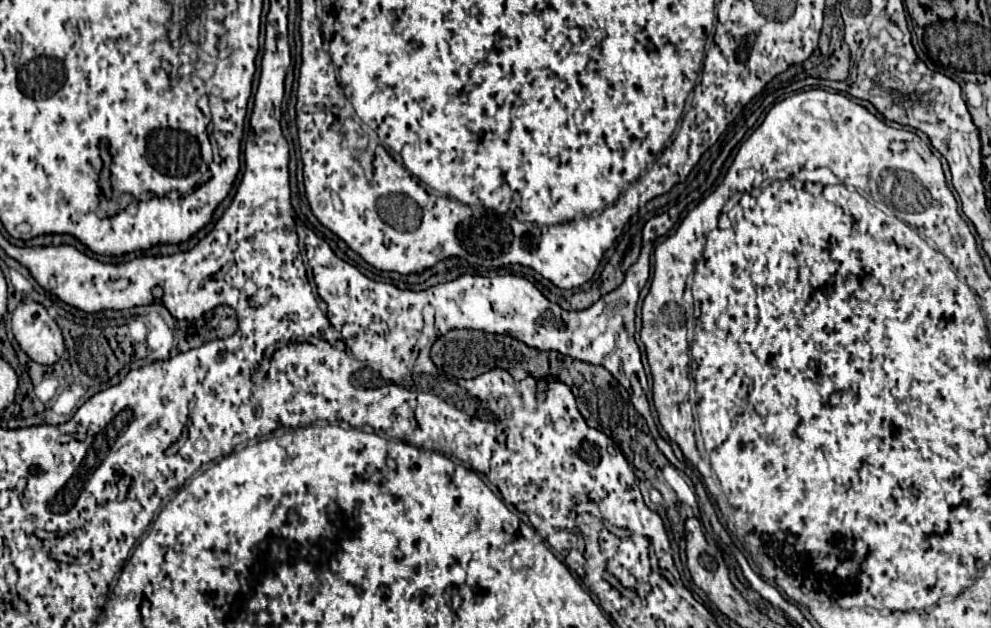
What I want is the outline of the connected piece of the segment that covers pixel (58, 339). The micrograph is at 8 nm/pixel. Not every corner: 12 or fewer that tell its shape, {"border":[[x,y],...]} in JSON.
{"border":[[40,302],[18,304],[12,332],[38,364],[64,352],[62,332]]}

